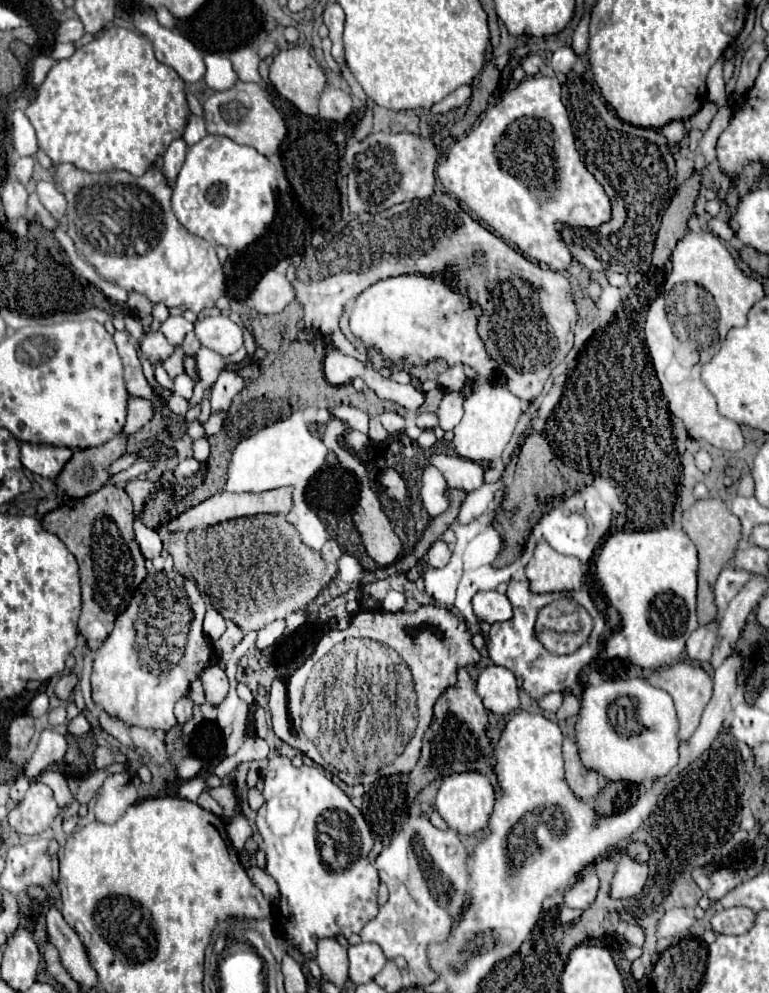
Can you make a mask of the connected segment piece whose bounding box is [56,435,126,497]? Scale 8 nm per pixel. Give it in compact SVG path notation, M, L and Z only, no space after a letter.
M118 435L106 445L76 449L74 457L66 463L64 471L56 479L60 491L64 491L68 497L86 497L102 489L110 477L106 469L122 455L124 443L124 435Z

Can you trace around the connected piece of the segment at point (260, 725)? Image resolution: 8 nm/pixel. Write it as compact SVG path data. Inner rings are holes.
M258 706L254 709L254 726L256 736L262 739L266 739L269 727L267 723L267 715L265 710Z

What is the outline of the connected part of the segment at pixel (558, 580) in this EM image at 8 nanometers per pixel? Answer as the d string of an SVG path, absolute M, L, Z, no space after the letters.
M538 543L526 567L526 579L532 593L578 591L584 583L584 573L576 557L560 555L548 543Z

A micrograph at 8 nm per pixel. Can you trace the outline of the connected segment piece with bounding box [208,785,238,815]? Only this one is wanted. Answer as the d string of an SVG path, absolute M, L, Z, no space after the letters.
M216 787L216 789L208 789L210 795L224 807L224 815L236 815L236 809L238 809L238 801L236 801L236 795L234 795L234 789L232 787Z

